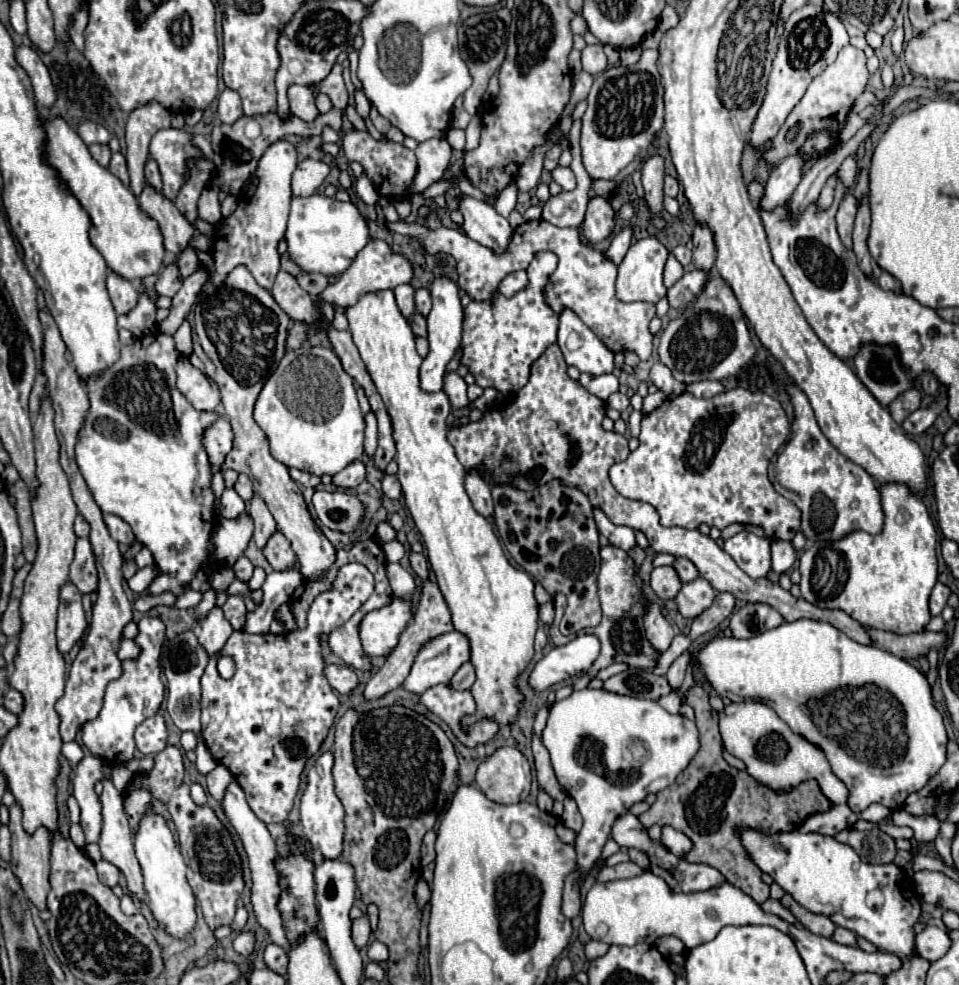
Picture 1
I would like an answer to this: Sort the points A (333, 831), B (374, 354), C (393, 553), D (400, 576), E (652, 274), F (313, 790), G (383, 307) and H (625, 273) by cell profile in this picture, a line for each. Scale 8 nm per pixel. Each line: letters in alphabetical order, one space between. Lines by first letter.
A F
B G
C
D
E H

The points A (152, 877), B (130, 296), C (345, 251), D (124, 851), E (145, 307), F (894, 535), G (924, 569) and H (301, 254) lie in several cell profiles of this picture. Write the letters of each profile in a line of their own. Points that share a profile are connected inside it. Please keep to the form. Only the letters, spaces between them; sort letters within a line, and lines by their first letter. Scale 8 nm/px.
A
B
C H
D
E
F G

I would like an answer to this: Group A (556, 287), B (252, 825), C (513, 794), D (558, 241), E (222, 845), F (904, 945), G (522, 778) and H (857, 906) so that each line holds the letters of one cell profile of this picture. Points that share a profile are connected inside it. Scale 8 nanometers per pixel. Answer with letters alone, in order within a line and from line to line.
A D
B
C G
E
F H

